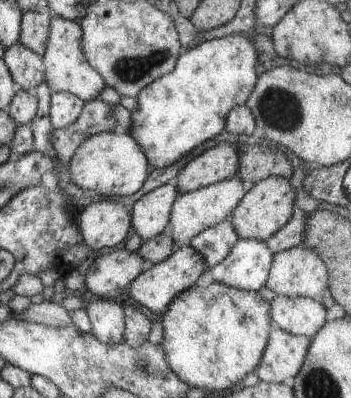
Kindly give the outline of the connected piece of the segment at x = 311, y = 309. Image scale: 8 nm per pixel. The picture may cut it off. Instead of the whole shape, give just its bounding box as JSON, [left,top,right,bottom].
[270,295,326,337]

